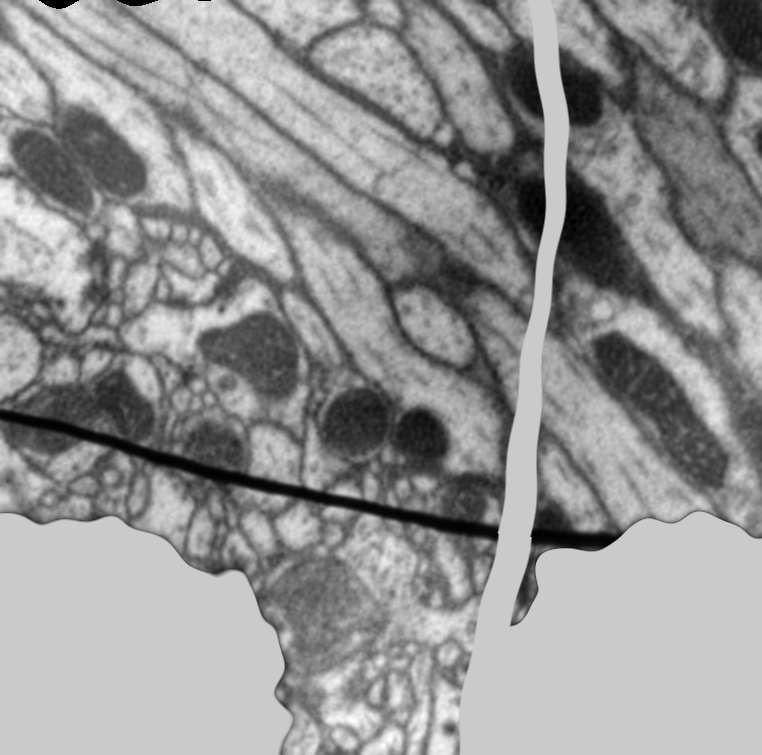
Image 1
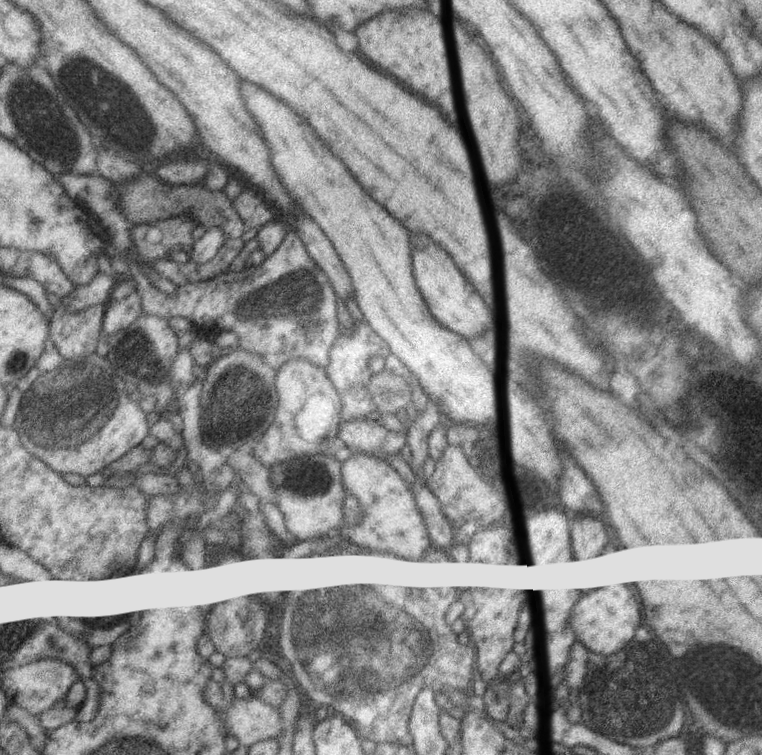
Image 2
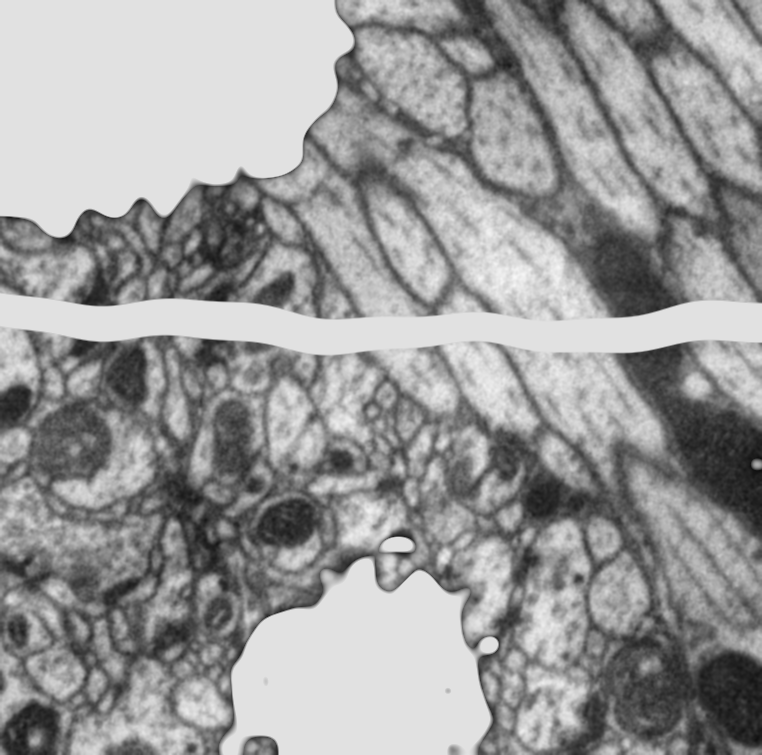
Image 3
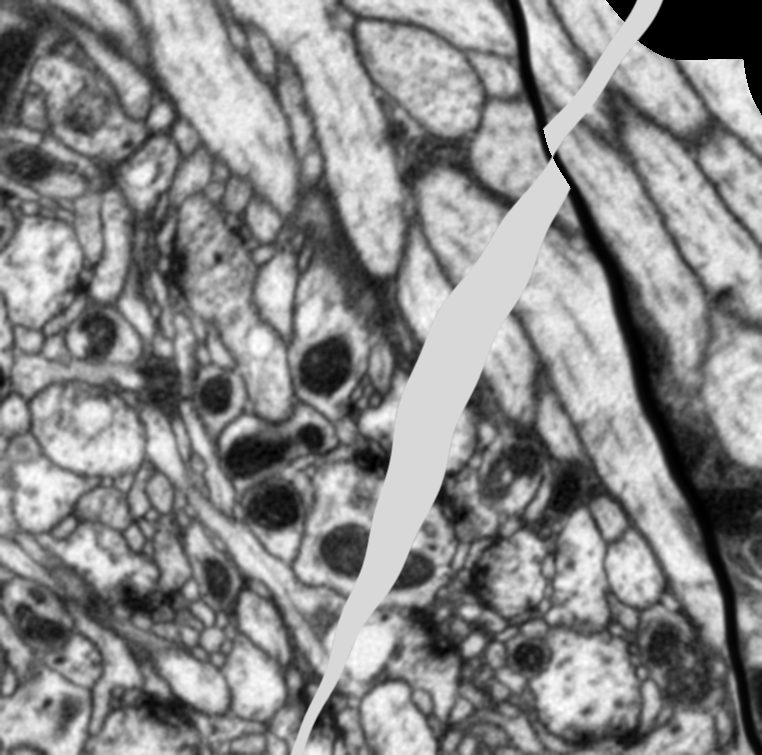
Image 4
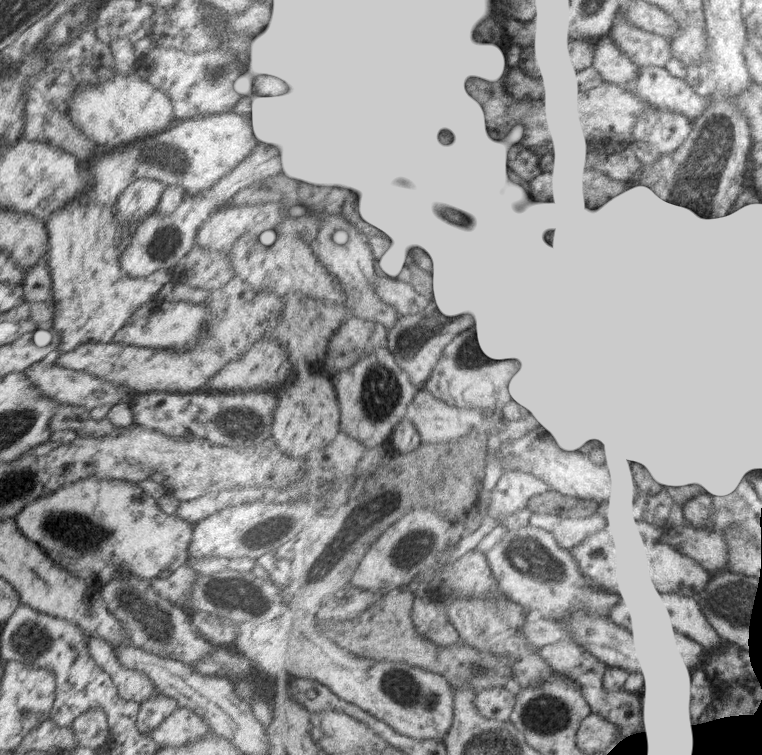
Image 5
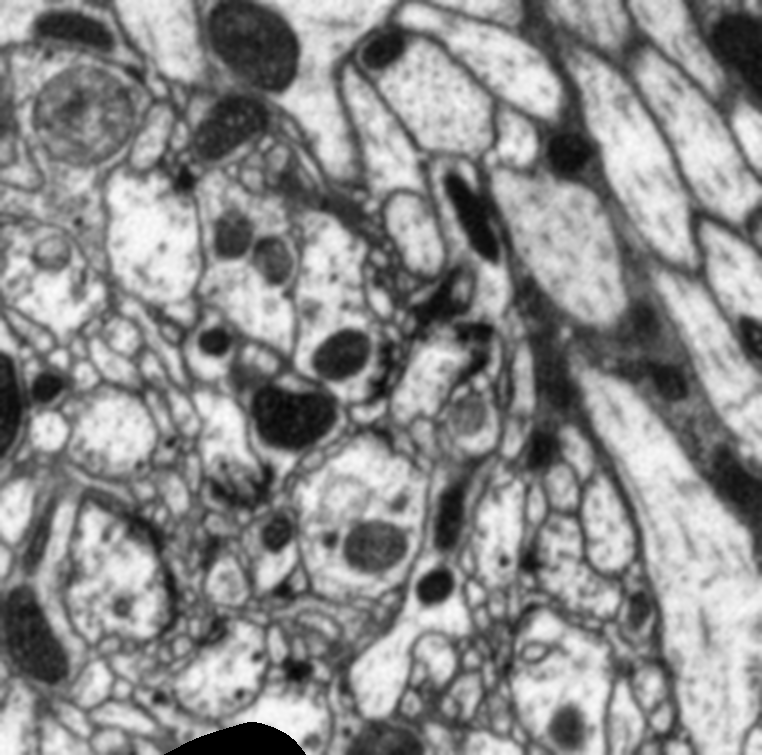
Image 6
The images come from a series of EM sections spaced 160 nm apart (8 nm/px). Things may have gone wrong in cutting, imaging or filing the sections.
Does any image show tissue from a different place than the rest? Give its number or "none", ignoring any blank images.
5

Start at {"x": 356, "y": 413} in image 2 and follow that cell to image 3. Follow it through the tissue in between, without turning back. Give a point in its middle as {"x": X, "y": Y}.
{"x": 345, "y": 383}

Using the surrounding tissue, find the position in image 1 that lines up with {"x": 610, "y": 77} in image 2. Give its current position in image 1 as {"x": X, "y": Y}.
{"x": 632, "y": 93}

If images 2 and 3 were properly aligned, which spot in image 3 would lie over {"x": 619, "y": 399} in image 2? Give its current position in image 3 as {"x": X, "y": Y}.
{"x": 634, "y": 424}

